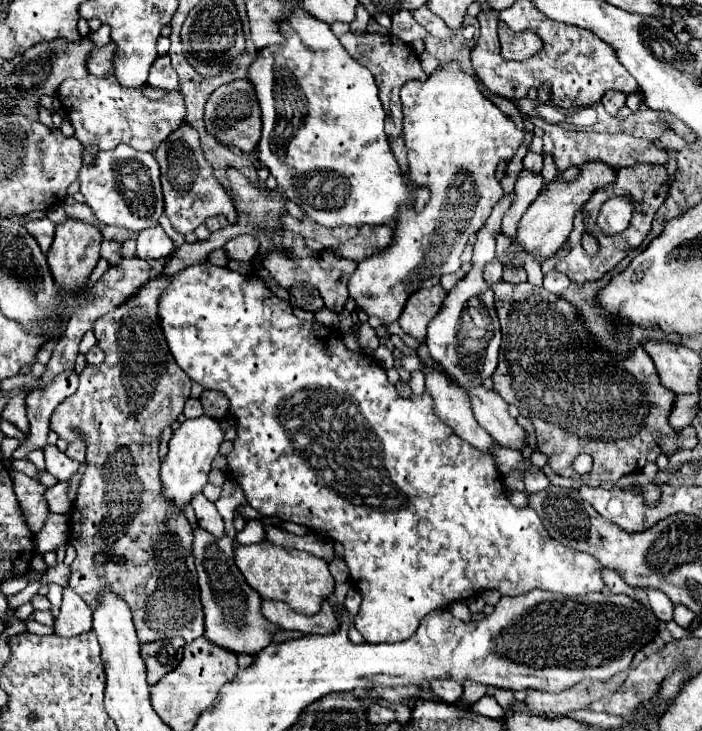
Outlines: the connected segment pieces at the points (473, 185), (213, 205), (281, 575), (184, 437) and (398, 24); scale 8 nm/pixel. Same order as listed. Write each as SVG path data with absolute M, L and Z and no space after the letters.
M459 62L439 64L439 68L435 68L427 80L411 80L403 84L401 102L403 138L409 152L409 180L429 186L431 200L421 214L413 214L411 210L403 212L399 224L395 226L395 244L391 244L387 252L359 262L355 274L349 280L349 296L355 300L357 308L367 316L381 318L385 324L391 324L399 318L407 298L413 292L431 288L439 284L443 274L453 274L459 270L459 258L467 246L467 238L485 224L493 206L503 198L503 188L499 182L501 166L509 164L517 148L523 144L523 132L507 114L503 114L481 94L477 76L463 70Z
M183 122L177 130L173 130L161 142L161 146L155 150L153 156L161 166L165 214L177 232L189 234L197 226L201 226L207 218L217 214L225 214L229 224L235 222L235 208L231 204L231 198L225 192L225 188L215 180L211 172L211 164L205 160L199 134L189 122Z
M263 538L257 544L237 544L235 542L235 564L245 576L247 584L263 598L263 600L283 600L299 614L315 614L321 608L321 602L333 592L333 576L329 574L327 562L323 558L311 556L307 552L295 548L283 548L271 544Z
M207 414L193 418L193 420L185 420L173 432L173 436L169 440L167 458L161 464L161 482L165 486L165 496L177 508L183 510L183 506L191 500L191 496L201 492L201 488L207 484L207 474L211 470L211 462L219 454L219 446L223 440L225 440L225 434L223 434L219 420L211 418Z
M399 10L391 16L391 36L397 36L403 42L413 42L413 40L423 40L425 30L419 28L419 24L415 24L415 18L411 16L409 10Z

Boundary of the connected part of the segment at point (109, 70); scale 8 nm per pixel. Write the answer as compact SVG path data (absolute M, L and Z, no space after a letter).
M115 42L105 44L103 48L95 48L87 60L87 70L93 76L113 76L113 58L115 58Z

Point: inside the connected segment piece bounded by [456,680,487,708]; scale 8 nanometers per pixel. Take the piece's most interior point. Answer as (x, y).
(473, 691)

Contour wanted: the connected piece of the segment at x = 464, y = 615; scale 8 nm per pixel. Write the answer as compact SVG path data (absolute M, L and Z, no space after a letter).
M463 601L454 602L451 605L450 612L453 616L463 620L464 622L469 622L472 619L472 614L467 604Z

